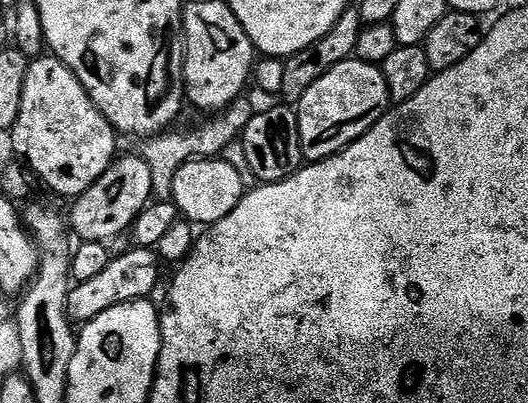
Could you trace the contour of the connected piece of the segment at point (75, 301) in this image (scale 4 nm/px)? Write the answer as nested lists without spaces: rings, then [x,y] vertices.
[[[132,246],[131,251],[124,255],[116,254],[105,265],[98,277],[92,277],[90,281],[75,283],[72,286],[69,297],[67,298],[67,316],[72,324],[82,325],[93,321],[105,309],[116,307],[122,303],[133,303],[136,299],[147,299],[150,291],[159,283],[159,267],[161,260],[154,250],[150,247]]]

